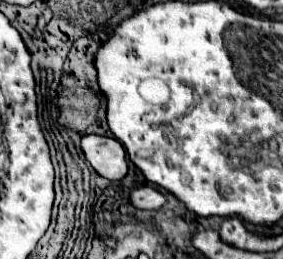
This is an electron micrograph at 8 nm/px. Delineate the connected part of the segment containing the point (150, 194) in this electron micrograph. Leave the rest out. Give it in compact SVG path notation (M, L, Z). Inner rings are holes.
M143 185L131 191L131 203L139 209L161 209L167 203L167 199L159 189L151 185Z

